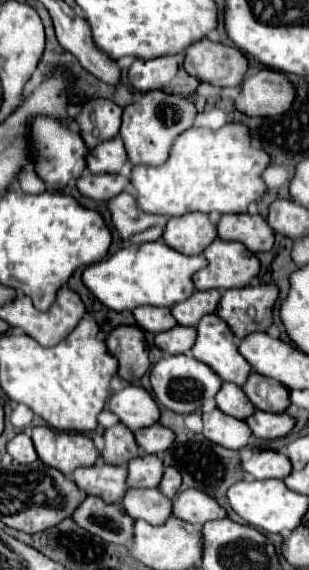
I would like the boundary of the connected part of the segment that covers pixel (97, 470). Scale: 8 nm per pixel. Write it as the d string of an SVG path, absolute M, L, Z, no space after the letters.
M100 461L94 467L76 469L70 477L82 491L86 491L86 495L100 497L104 503L120 503L128 491L128 485L126 485L128 467L126 465L114 467L114 465Z

